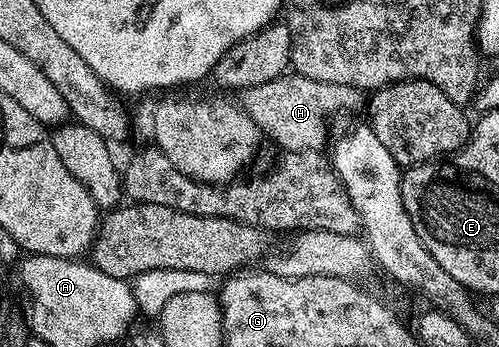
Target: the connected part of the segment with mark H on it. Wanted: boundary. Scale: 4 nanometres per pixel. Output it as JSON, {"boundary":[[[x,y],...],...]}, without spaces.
{"boundary":[[[286,72],[272,81],[242,91],[239,96],[239,104],[256,120],[262,133],[271,134],[272,138],[281,146],[280,149],[291,152],[322,149],[327,136],[327,118],[339,110],[355,107],[359,98],[359,92],[352,86],[311,80],[296,72]]]}

